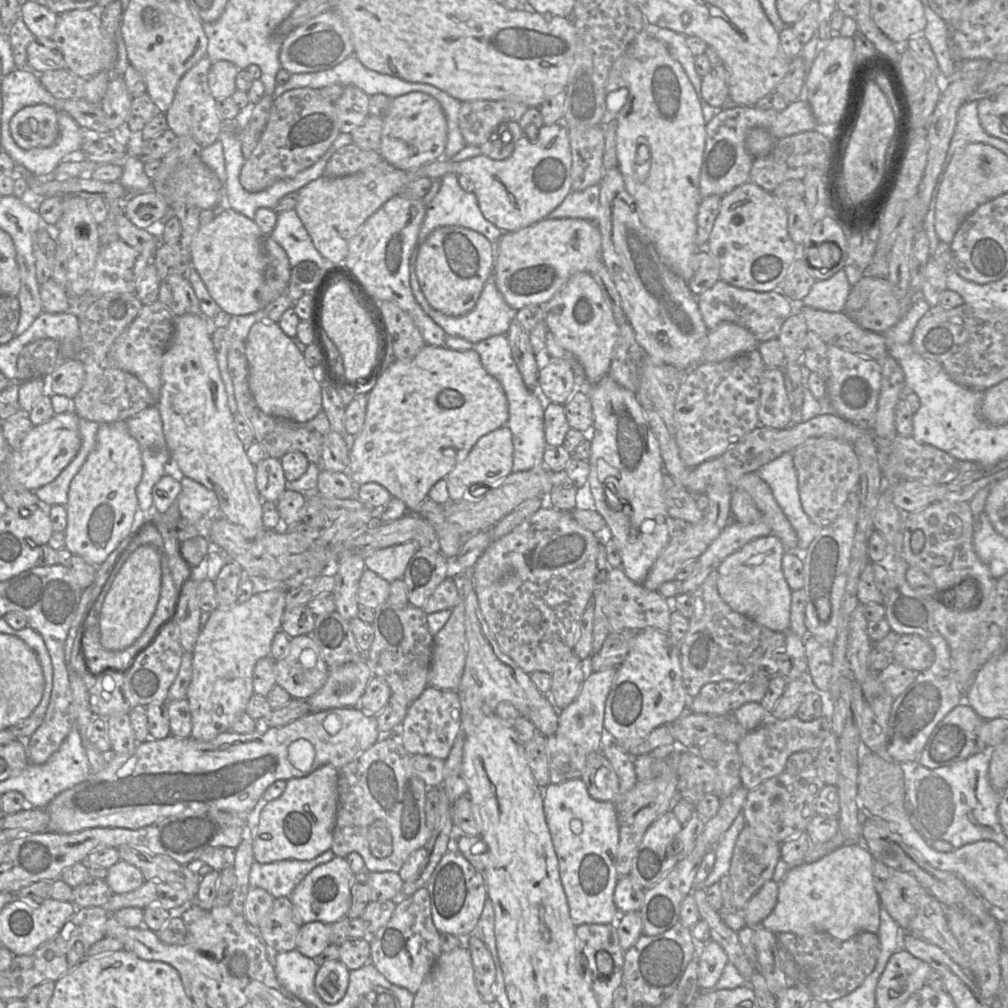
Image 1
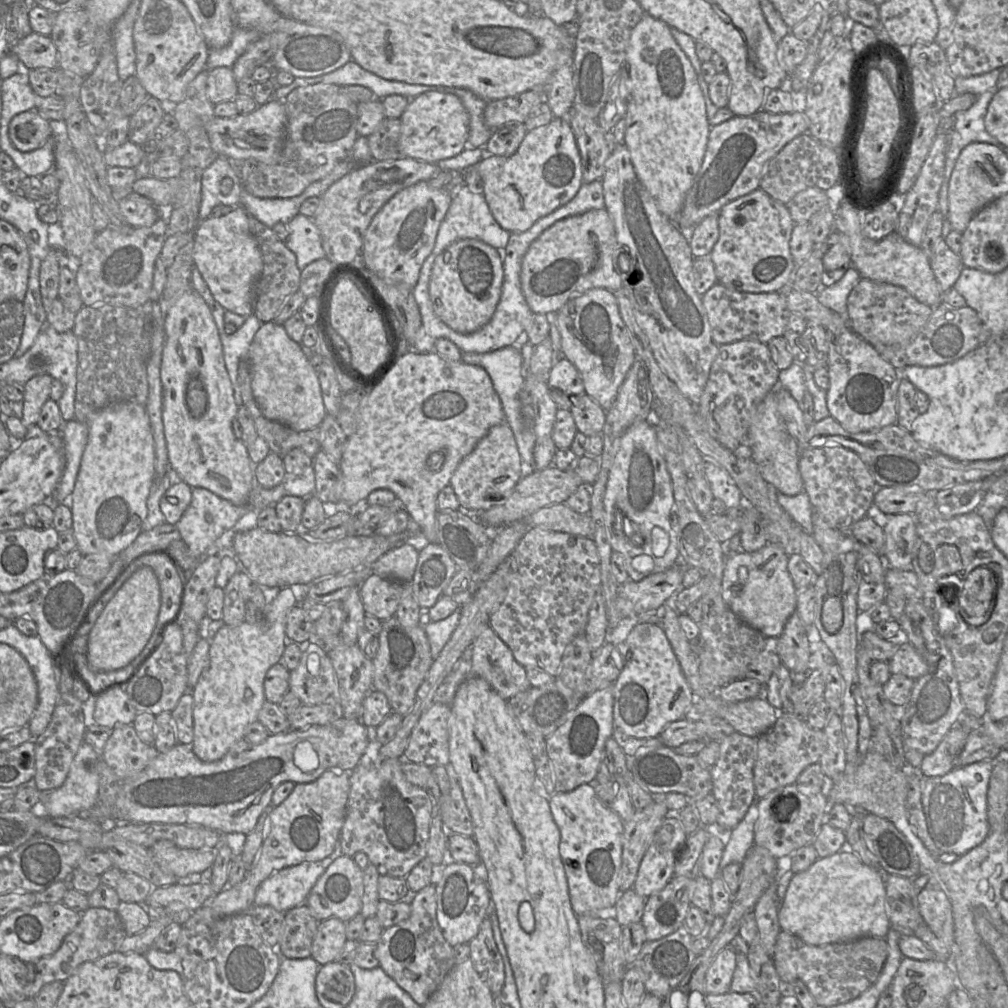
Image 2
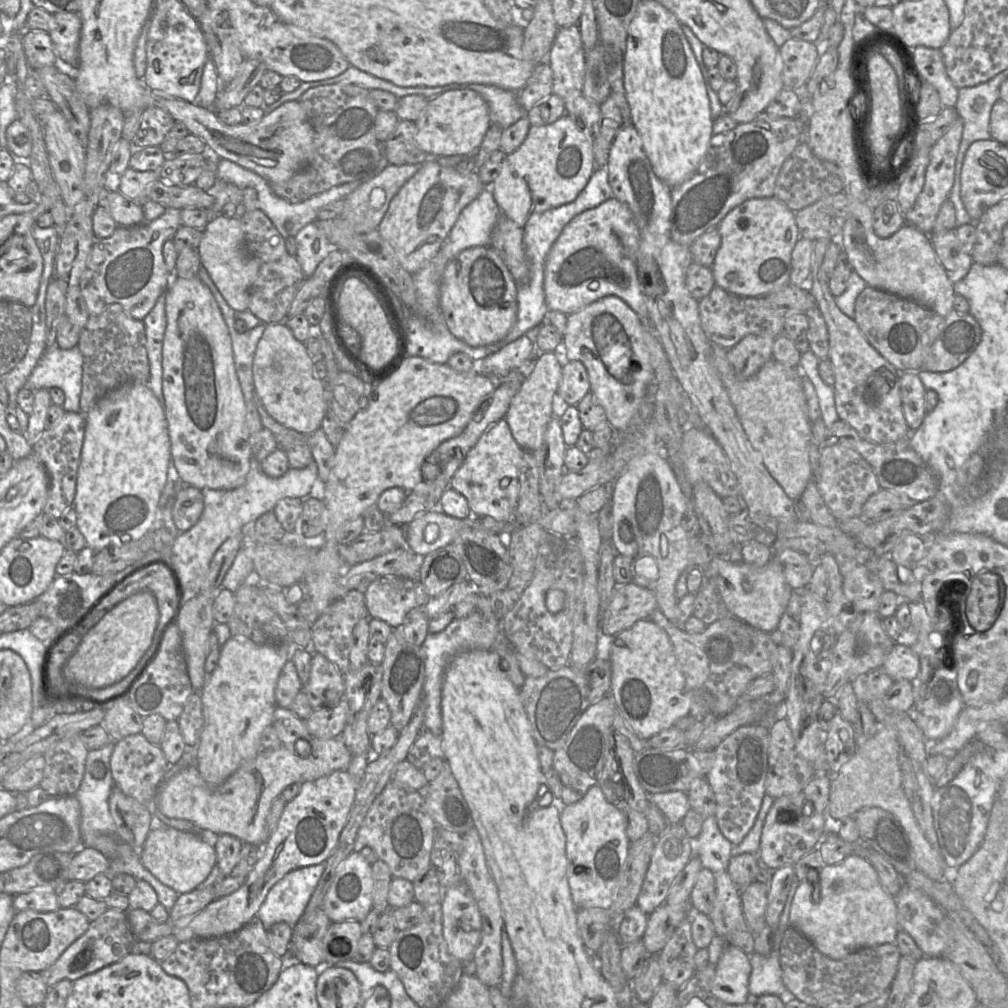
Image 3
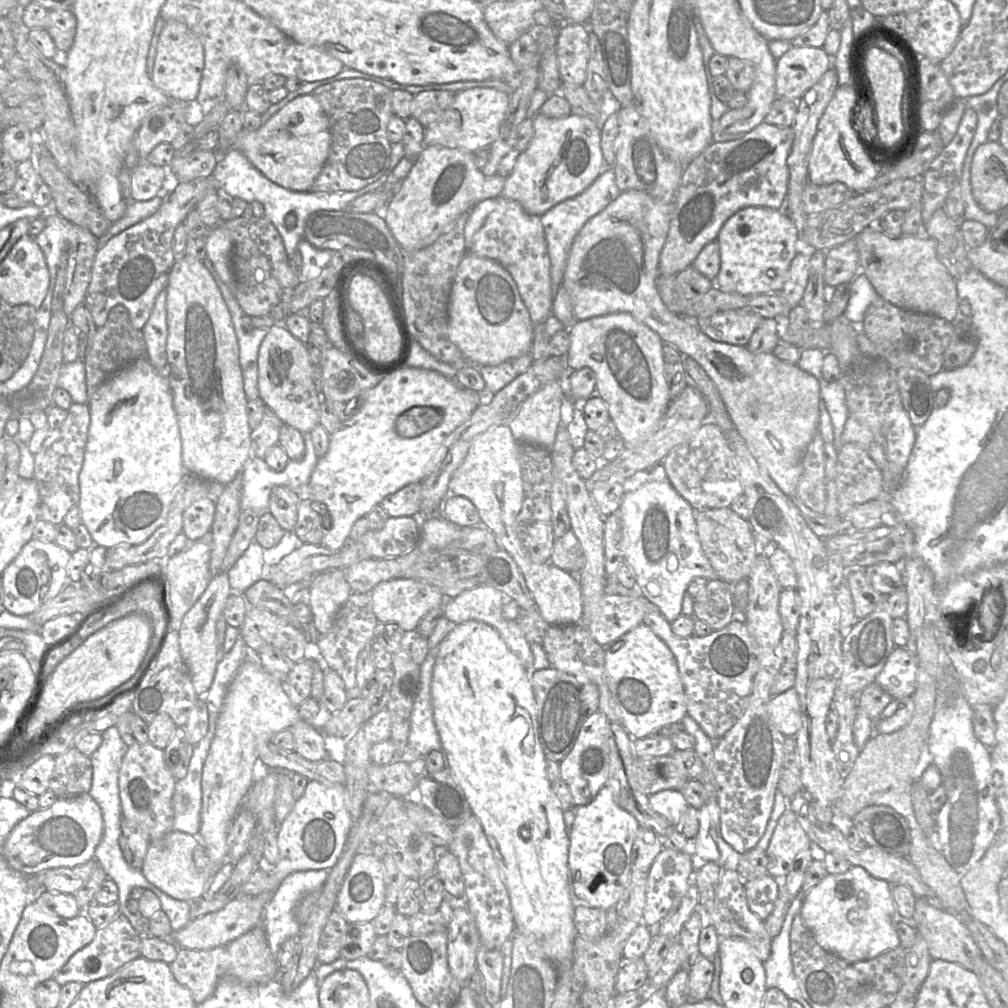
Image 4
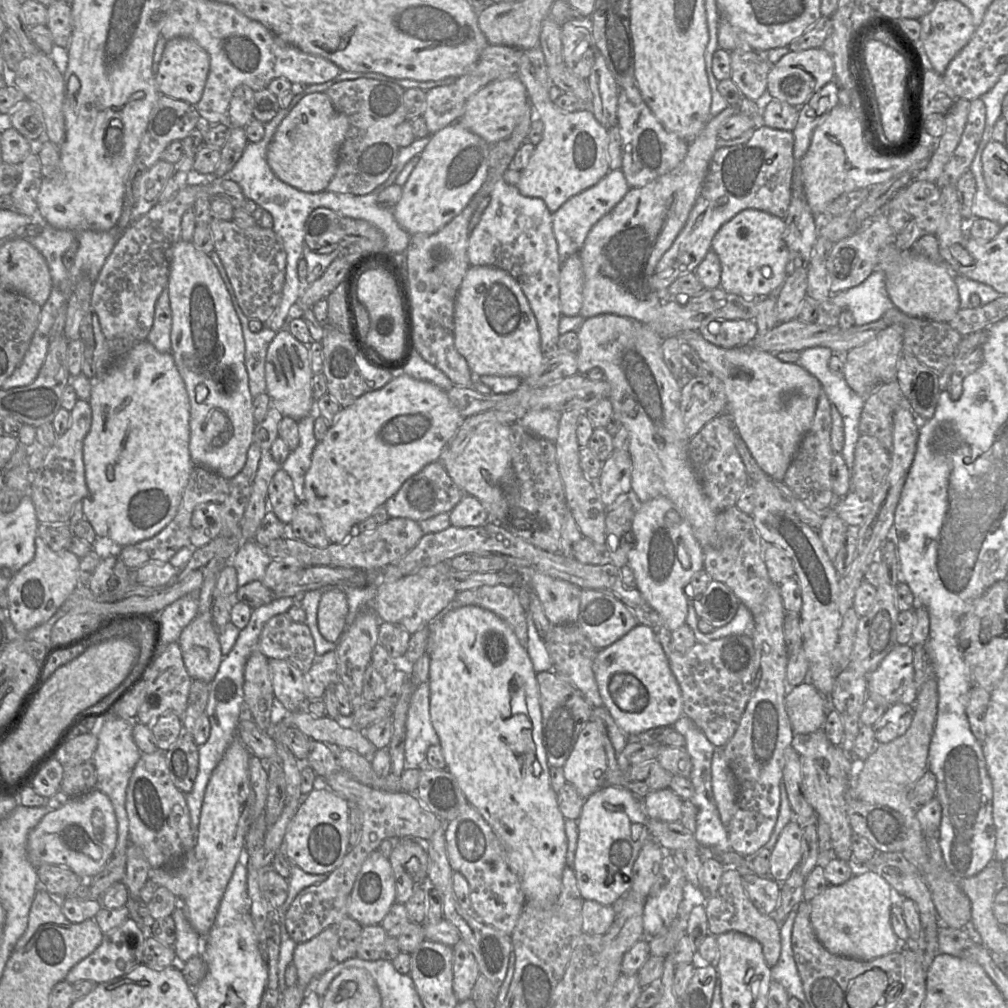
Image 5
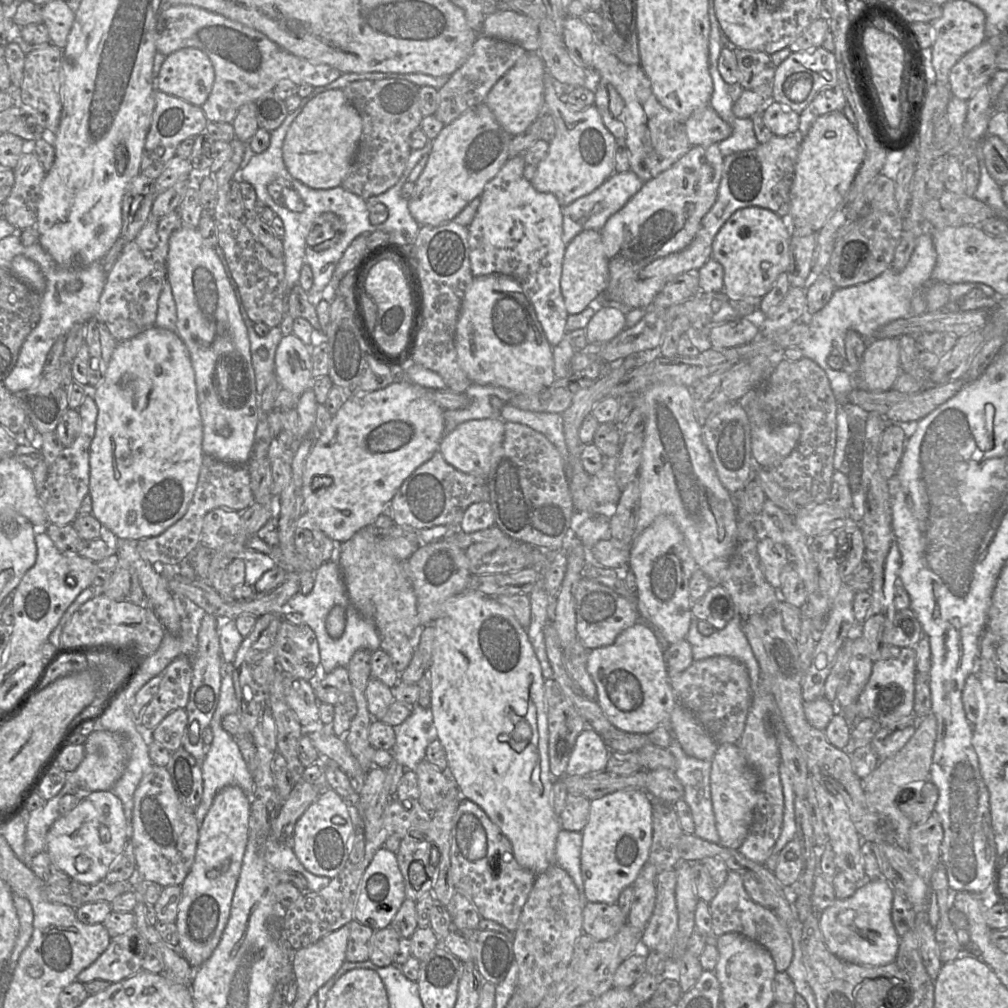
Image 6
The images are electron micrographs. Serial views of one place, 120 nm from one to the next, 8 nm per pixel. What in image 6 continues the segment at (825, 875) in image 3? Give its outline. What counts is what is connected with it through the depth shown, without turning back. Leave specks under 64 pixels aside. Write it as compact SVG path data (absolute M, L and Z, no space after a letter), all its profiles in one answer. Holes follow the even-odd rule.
M882 879L867 880L847 899L835 899L833 904L819 913L819 927L829 951L838 958L856 964L882 966L894 962L899 949L900 936L892 922L891 908L894 889Z

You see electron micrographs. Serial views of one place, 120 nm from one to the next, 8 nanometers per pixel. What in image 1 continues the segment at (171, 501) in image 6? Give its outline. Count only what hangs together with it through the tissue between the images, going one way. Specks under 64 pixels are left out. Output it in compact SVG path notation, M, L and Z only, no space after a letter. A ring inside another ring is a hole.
M126 421L99 423L96 444L71 481L66 504L65 548L95 567L99 567L117 546L131 535L138 500L136 488L141 481L143 460L139 443L131 436Z

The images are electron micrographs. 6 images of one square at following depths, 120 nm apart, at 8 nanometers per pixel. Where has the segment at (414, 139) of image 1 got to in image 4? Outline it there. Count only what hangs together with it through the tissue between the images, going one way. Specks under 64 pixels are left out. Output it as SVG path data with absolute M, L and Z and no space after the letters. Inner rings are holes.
M474 87L455 93L452 103L424 132L424 146L440 145L475 152L489 147L500 134L510 95L495 88Z

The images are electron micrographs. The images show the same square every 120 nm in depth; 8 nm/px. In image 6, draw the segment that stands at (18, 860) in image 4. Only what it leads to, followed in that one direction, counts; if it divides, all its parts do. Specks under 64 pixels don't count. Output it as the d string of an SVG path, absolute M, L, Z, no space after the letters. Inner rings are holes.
M112 791L82 793L83 799L67 815L60 816L46 836L46 852L53 864L83 884L103 881L111 863L127 841L127 821L121 800Z

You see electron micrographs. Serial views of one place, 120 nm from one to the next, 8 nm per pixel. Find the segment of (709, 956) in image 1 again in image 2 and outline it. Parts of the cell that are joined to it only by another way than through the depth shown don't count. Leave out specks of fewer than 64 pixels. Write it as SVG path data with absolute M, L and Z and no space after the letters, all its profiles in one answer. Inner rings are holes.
M724 948L712 962L705 975L707 994L725 994L730 990L736 967L737 952L733 948Z

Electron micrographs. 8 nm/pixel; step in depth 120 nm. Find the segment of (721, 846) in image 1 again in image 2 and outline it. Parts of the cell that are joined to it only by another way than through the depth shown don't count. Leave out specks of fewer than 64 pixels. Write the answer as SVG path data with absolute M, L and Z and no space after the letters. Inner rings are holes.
M754 799L744 818L725 836L725 847L719 864L719 874L723 868L731 863L741 864L746 854L755 844L754 825L758 818L758 802Z

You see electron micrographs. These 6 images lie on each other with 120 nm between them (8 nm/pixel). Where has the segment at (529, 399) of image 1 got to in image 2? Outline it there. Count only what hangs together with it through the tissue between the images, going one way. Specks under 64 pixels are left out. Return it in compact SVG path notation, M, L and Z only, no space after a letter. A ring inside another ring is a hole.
M519 343L517 345L511 345L492 352L481 354L462 352L461 360L466 364L480 366L488 373L492 381L493 388L500 398L505 414L505 422L513 431L518 451L525 467L525 473L529 473L535 470L533 452L536 436L530 426L530 423L525 419L522 412L520 392L524 384L524 371L523 360L518 345Z

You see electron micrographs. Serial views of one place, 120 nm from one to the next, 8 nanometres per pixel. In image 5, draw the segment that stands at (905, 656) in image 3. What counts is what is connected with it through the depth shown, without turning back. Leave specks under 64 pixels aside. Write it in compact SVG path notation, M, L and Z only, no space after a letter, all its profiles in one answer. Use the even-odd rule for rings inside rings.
M909 644L896 645L880 662L878 667L868 675L868 696L877 703L889 707L896 703L914 705L917 693L913 647Z

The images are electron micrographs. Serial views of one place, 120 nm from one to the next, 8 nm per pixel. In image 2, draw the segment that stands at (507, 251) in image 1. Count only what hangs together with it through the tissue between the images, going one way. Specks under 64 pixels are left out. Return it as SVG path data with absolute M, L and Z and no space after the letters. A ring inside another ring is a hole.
M605 209L561 219L543 231L531 243L521 264L521 289L532 313L554 315L572 297L594 288L614 293L622 290L613 266L616 246L614 225Z

